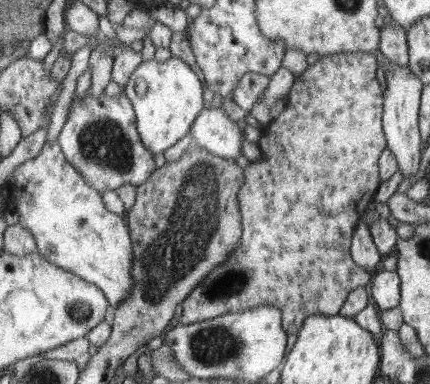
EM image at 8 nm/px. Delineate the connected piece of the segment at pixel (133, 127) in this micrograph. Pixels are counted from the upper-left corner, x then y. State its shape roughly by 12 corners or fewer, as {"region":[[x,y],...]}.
{"region":[[124,92],[72,104],[57,142],[98,192],[154,172]]}

